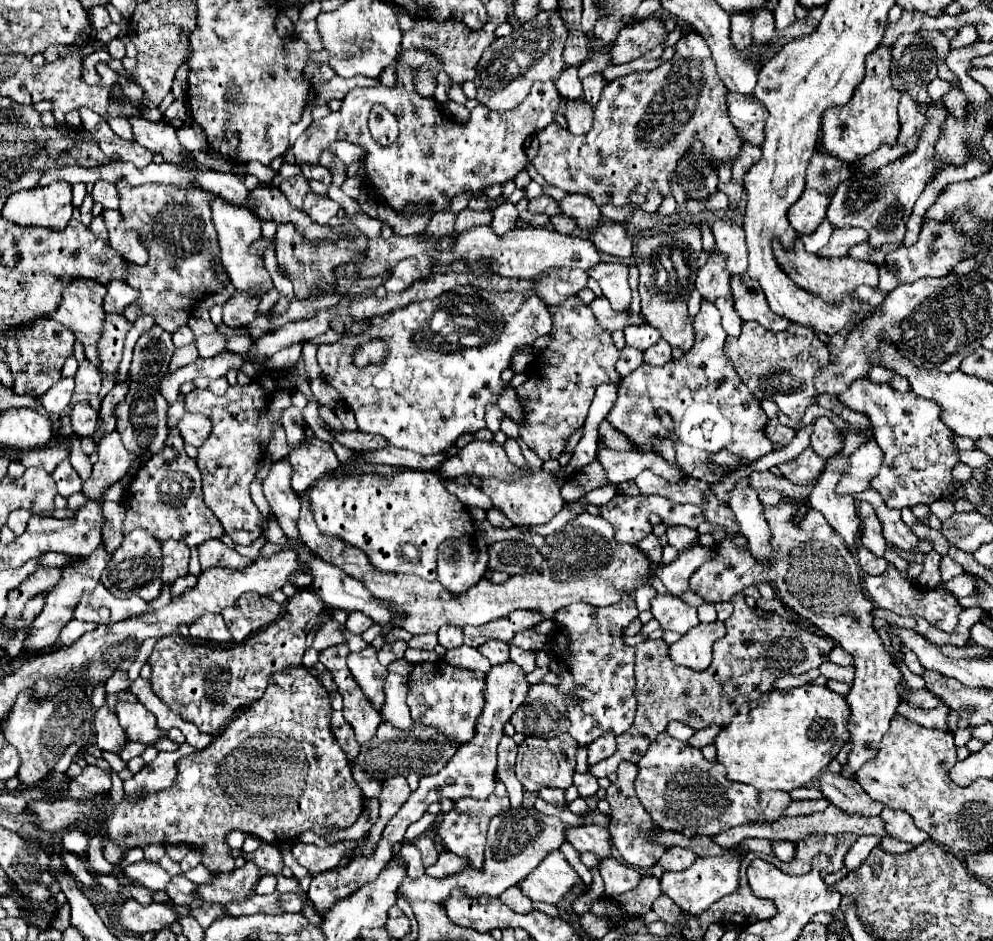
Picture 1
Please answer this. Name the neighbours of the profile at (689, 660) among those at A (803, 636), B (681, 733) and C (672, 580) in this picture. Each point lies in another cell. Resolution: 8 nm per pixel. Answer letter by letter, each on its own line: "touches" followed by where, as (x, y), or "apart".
A: touches (689, 667)
B: apart
C: apart

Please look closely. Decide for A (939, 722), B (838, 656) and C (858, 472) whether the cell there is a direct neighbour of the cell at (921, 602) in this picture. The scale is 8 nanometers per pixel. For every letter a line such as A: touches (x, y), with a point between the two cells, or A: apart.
A: apart
B: apart
C: apart

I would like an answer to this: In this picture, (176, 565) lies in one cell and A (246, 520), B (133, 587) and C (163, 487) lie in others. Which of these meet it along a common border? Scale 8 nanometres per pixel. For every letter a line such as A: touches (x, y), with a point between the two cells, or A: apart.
A: apart
B: touches (161, 564)
C: touches (177, 540)

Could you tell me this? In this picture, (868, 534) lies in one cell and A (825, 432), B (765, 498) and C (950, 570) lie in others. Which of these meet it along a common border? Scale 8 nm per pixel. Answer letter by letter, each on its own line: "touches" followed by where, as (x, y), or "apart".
A: apart
B: apart
C: apart

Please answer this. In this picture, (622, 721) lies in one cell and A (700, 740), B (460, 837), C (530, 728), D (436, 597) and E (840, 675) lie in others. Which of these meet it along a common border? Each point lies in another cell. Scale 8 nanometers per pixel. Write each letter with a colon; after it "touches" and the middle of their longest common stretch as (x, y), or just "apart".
A: apart
B: apart
C: touches (565, 713)
D: touches (593, 605)
E: apart

